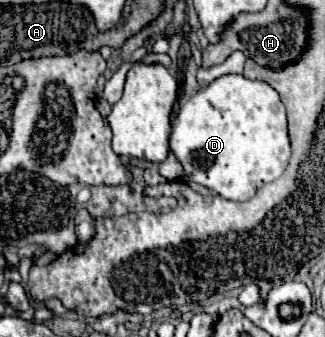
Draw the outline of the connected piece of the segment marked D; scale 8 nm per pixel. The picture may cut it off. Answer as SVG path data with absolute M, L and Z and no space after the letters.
M223 75L183 103L173 121L169 149L183 165L183 175L217 195L245 201L287 167L291 145L287 115L277 91L243 75Z

